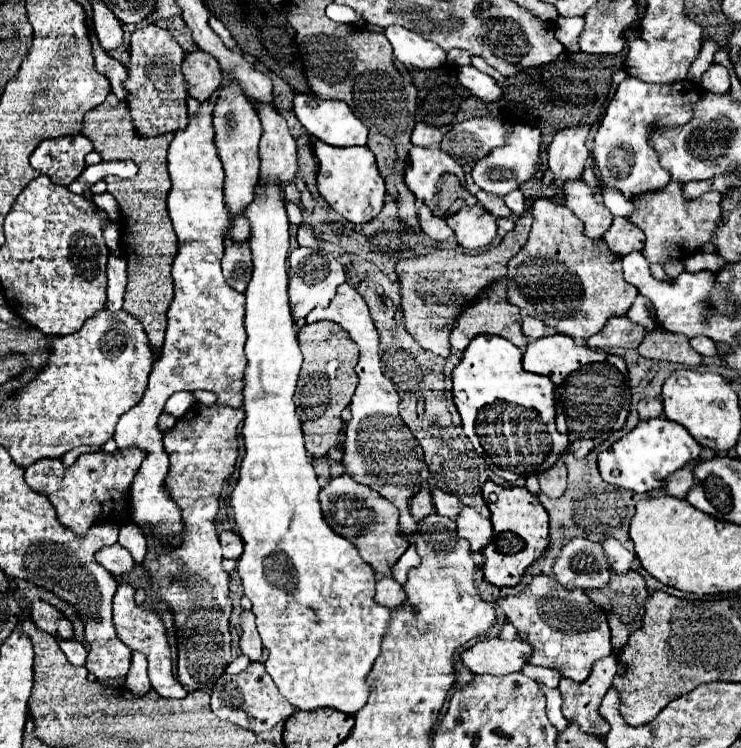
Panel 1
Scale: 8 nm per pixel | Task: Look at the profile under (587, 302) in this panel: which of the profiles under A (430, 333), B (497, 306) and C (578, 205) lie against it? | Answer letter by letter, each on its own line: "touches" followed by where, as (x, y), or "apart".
A: touches (522, 246)
B: touches (508, 300)
C: touches (581, 222)

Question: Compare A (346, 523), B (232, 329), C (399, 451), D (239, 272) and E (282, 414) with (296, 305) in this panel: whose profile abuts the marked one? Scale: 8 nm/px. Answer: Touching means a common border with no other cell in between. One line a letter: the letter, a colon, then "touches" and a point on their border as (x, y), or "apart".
A: apart
B: apart
C: touches (330, 300)
D: apart
E: touches (287, 288)

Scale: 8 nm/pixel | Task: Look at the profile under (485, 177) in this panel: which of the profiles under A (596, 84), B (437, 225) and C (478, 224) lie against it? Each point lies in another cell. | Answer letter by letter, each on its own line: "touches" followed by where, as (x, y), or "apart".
A: touches (539, 147)
B: apart
C: apart

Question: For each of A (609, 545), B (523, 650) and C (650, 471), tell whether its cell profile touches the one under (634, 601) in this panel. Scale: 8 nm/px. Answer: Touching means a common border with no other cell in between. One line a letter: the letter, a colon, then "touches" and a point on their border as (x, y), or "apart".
A: touches (622, 572)
B: apart
C: apart

